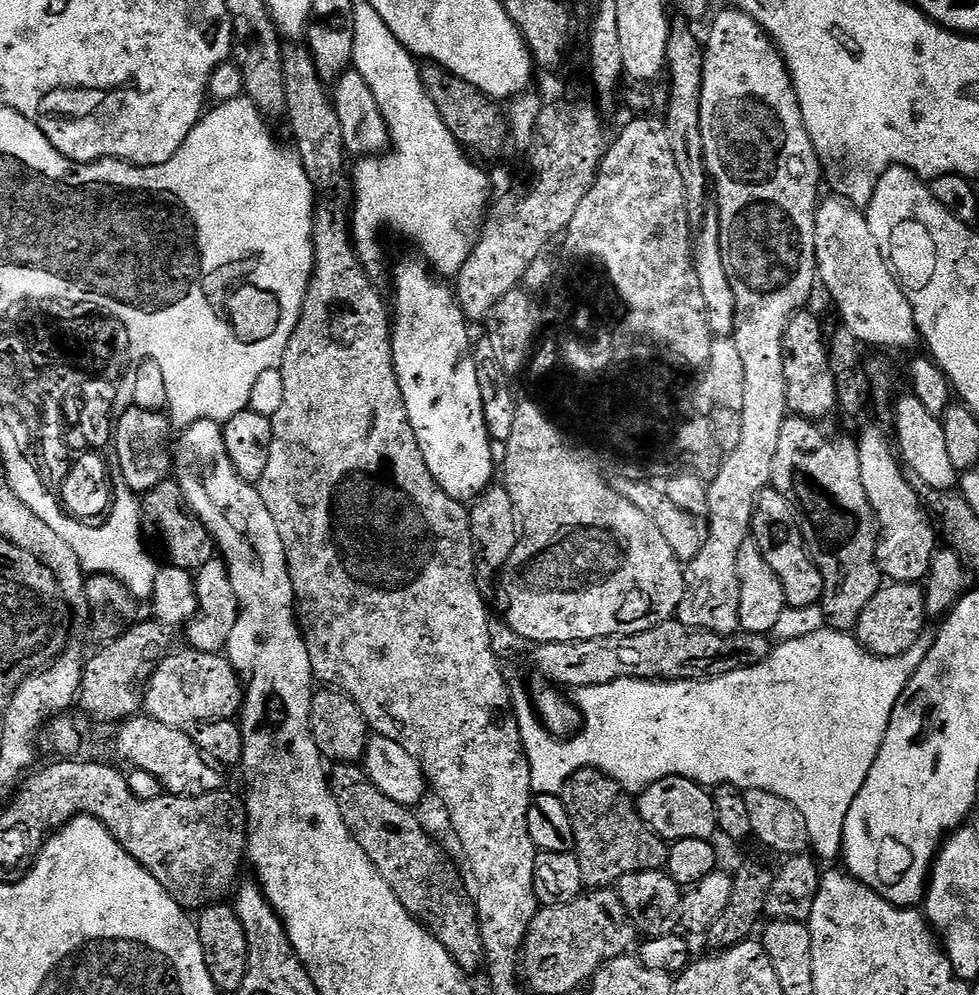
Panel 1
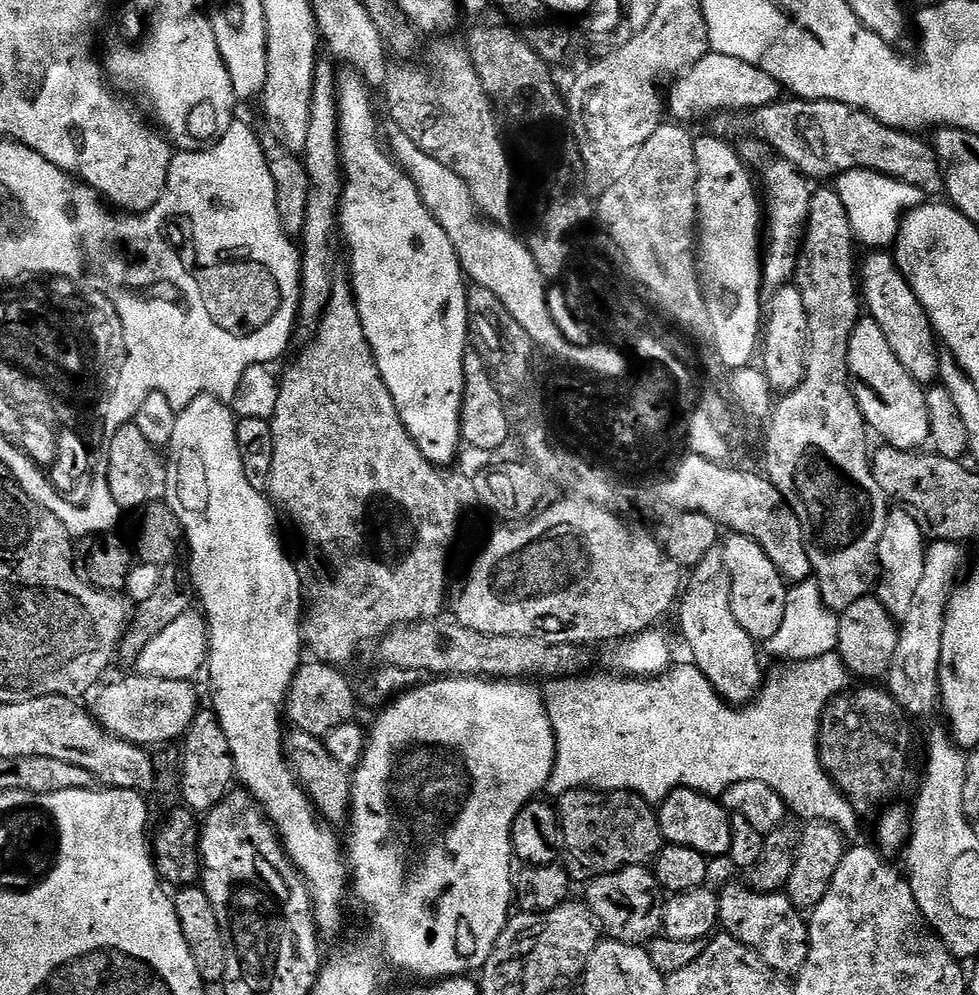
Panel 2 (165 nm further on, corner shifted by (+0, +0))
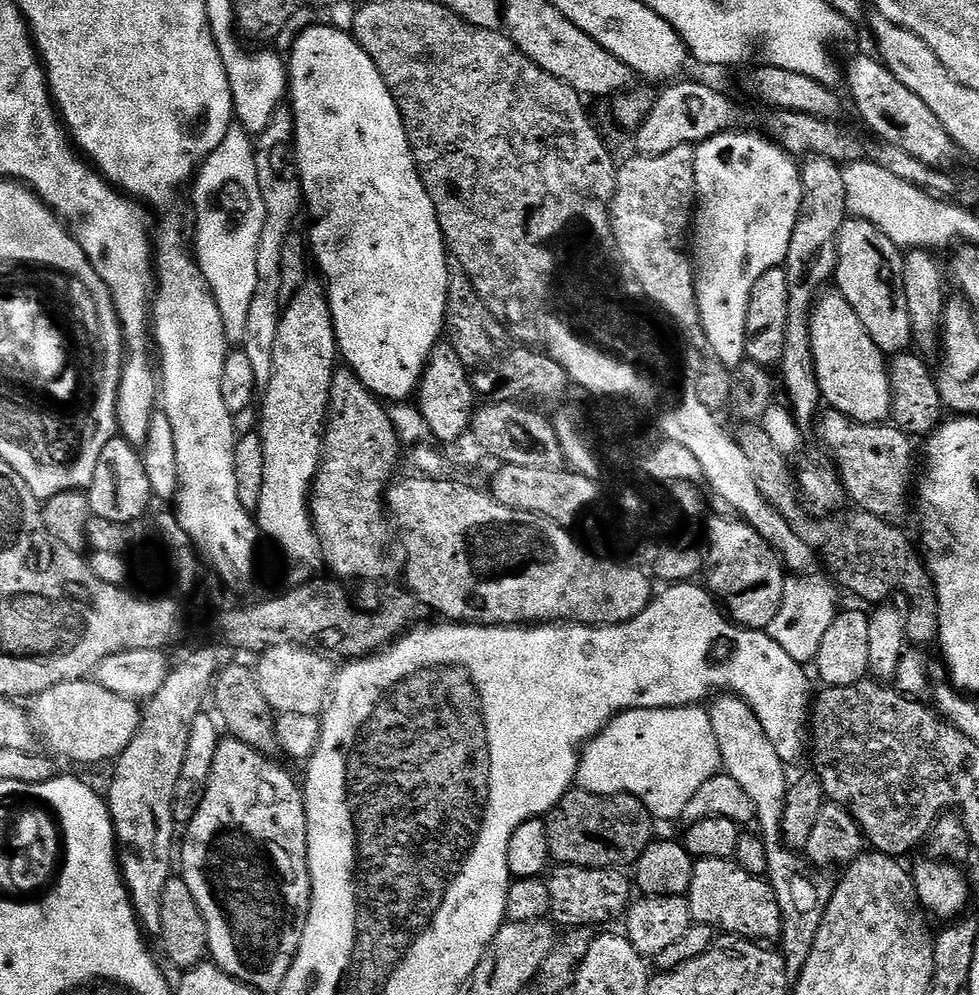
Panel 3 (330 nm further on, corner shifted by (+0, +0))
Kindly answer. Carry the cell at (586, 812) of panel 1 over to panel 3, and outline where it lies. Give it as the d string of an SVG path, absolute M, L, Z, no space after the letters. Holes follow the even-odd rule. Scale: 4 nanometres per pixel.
M569 790L567 794L563 796L556 804L556 807L548 813L546 817L546 823L548 826L548 841L550 842L550 854L552 860L557 865L561 864L573 864L579 868L614 868L617 870L624 870L628 867L635 865L636 859L646 851L649 844L654 839L654 833L652 833L652 827L654 827L654 821L650 813L646 810L646 806L638 798L629 796L628 793L623 792L622 794L614 794L613 796L599 796L593 792L586 792L583 790Z

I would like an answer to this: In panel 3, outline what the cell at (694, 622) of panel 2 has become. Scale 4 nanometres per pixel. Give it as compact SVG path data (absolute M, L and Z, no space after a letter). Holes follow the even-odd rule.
M731 694L717 695L711 704L714 738L718 738L723 771L732 776L734 782L738 782L742 790L746 790L750 802L754 802L755 823L760 824L758 835L766 845L768 855L766 879L771 884L778 906L782 910L782 955L789 977L795 978L802 974L806 958L810 958L810 950L822 926L822 918L826 914L834 884L824 876L812 876L813 869L809 861L799 851L782 842L780 827L790 783L789 769L784 760L778 758L778 750L774 750L774 742L770 742L766 730L762 730L762 722L758 722L754 710L750 710L750 706L742 697Z

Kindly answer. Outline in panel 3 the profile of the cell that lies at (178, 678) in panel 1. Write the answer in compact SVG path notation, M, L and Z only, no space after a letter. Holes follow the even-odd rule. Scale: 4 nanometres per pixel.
M95 679L71 680L40 693L31 701L30 723L33 732L49 748L53 757L65 756L76 764L115 761L130 746L140 730L142 708L135 700L110 694Z

